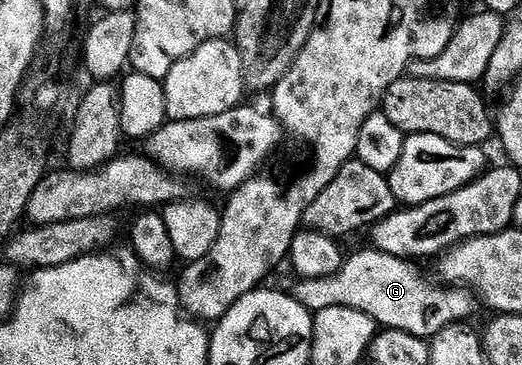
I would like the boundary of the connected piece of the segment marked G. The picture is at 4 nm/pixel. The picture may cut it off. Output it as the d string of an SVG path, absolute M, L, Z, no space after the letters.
M374 248L359 250L355 255L344 261L342 269L329 278L299 278L296 281L293 297L297 299L306 310L316 311L321 308L353 308L357 312L365 312L383 330L400 330L409 332L418 338L432 339L439 335L445 328L466 323L467 318L475 314L477 298L470 289L448 288L446 285L434 286L421 271L414 261L398 258Z

